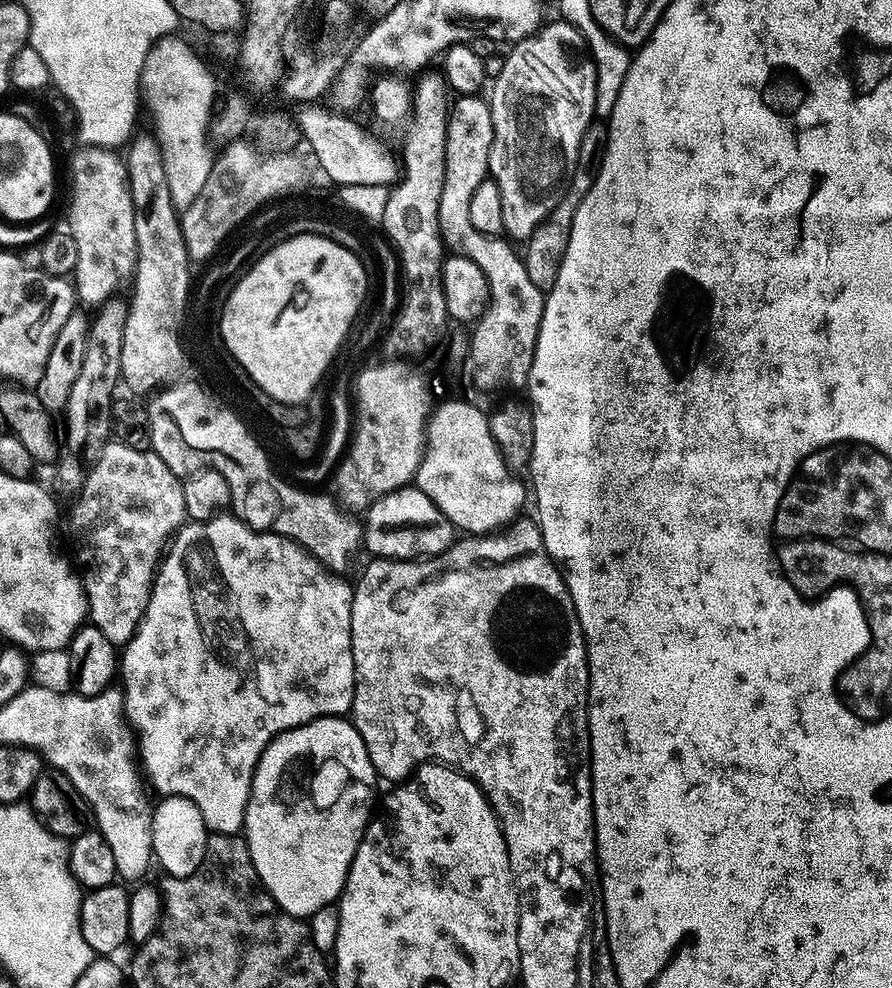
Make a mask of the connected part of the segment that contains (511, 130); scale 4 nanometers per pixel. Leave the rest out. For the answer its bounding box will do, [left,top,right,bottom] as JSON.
[488,18,596,242]

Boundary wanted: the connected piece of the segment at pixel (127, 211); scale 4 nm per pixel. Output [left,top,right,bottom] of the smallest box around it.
[68,147,136,308]

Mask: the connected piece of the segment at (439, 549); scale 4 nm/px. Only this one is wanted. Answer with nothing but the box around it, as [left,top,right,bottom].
[363,486,458,560]

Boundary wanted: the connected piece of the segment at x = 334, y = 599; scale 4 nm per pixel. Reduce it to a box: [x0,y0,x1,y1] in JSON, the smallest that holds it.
[118,514,356,833]

